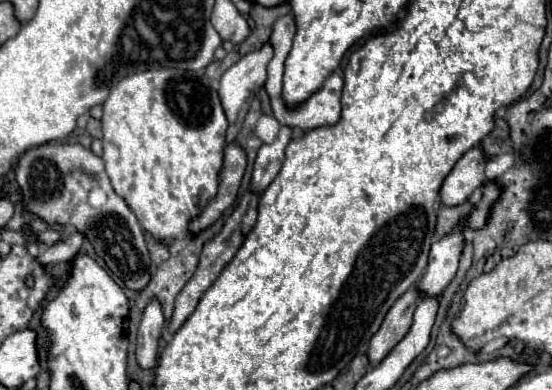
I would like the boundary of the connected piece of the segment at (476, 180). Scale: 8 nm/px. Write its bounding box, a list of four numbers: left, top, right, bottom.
[441,146,487,206]

